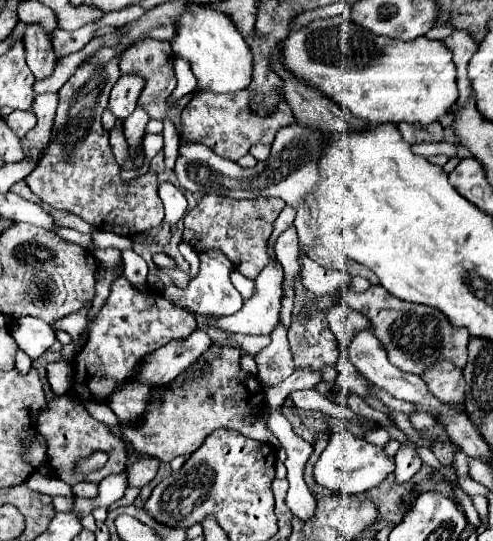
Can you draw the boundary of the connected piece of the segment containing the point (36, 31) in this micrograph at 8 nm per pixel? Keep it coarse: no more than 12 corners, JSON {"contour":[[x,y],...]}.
{"contour":[[25,31],[25,59],[36,80],[54,70],[51,37]]}

